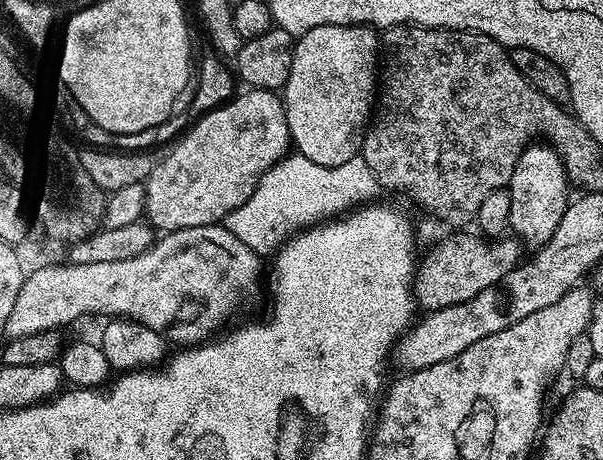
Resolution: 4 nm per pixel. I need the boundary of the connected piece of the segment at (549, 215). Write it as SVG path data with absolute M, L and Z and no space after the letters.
M534 142L525 148L523 154L519 154L519 162L515 162L507 191L511 198L508 227L512 235L528 247L530 244L530 249L540 248L551 234L555 234L555 226L563 222L563 214L571 199L569 175L556 148L545 142Z

